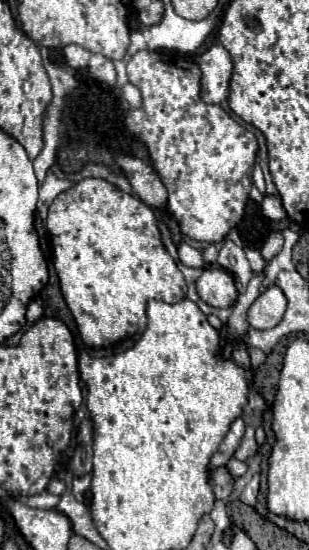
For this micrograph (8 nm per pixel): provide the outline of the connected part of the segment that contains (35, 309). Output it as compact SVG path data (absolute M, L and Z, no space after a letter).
M34 298L30 304L28 304L28 312L26 312L26 320L28 322L36 322L38 318L42 318L42 300L40 298Z

